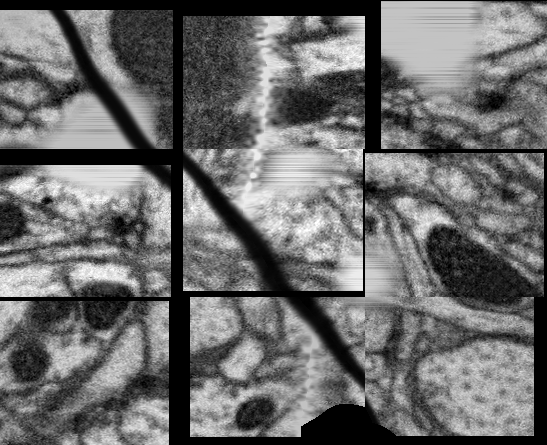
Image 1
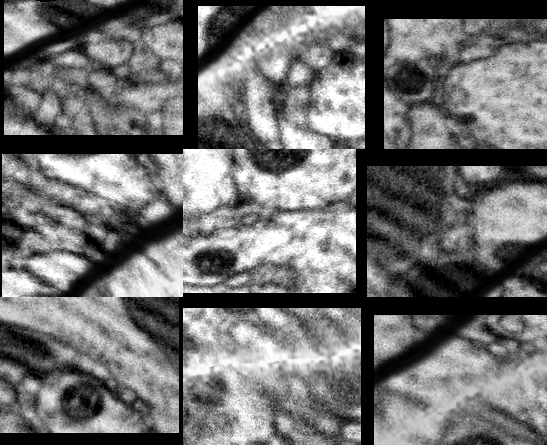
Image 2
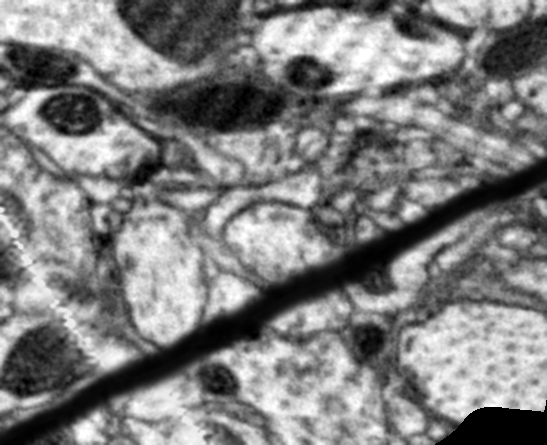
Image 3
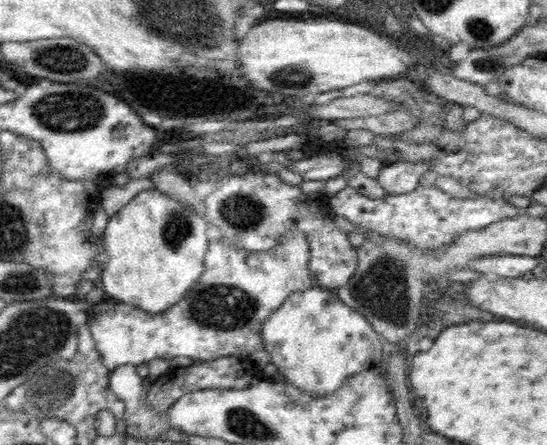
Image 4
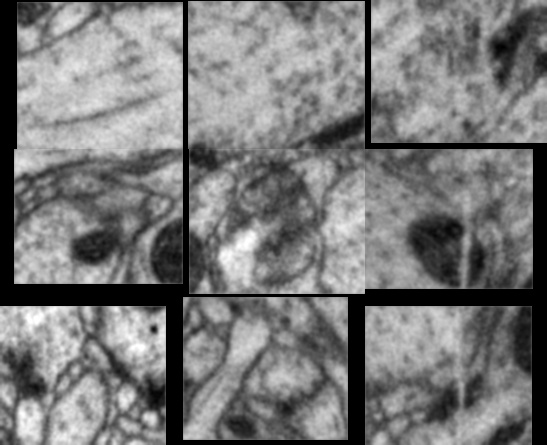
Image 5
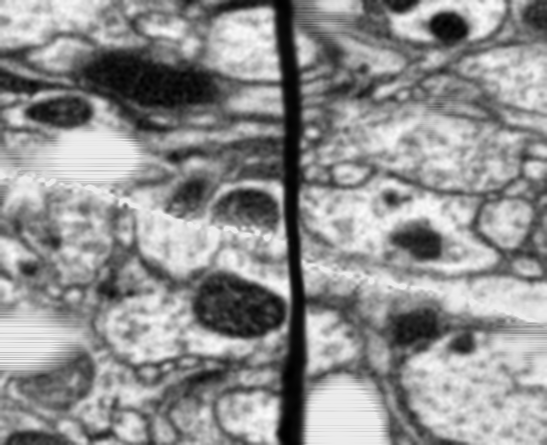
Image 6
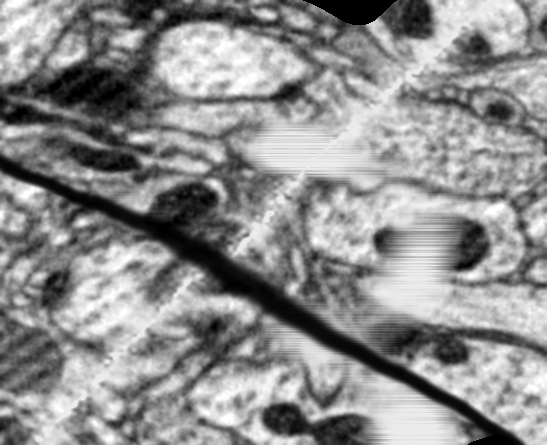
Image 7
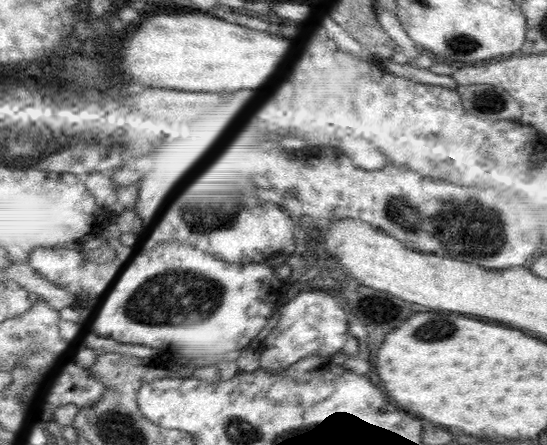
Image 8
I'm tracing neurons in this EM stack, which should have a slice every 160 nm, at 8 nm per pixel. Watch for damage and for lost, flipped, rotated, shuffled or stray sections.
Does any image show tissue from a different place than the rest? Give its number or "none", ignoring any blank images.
5

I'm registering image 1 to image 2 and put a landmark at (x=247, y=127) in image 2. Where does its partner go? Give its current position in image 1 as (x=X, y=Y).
(x=40, y=437)

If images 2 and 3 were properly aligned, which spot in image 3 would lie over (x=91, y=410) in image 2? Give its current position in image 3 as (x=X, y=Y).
(x=89, y=120)

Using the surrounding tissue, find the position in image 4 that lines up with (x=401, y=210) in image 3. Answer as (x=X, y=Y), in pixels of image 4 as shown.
(x=397, y=189)

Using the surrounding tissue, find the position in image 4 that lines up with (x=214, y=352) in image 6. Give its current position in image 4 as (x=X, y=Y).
(x=183, y=353)

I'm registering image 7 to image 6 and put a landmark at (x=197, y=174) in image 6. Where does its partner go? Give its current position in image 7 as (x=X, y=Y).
(x=184, y=201)

